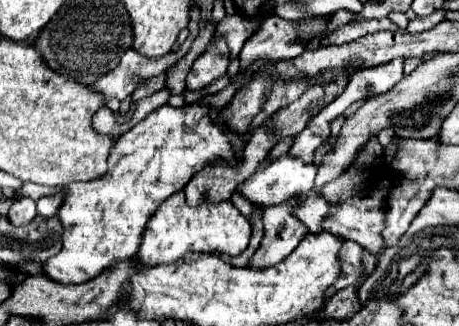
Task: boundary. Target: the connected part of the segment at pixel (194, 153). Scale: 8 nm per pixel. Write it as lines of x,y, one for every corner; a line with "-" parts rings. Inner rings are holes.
196,103
184,109
176,109
170,105
162,105
154,109
150,115
146,115
136,127
126,131
118,137
118,141
110,149
108,157
108,171
102,177
96,177
92,181
80,181
70,183
64,187
44,187
36,183
24,183
16,195
40,199
42,195
62,195
62,205
58,209
58,219
64,227
62,235
62,249
58,255
50,257
44,263
44,275
50,277
56,283
84,283
90,277
100,275
106,267
110,267
118,259
130,259
138,253
142,245
142,237
148,225
150,215
176,191
184,189
184,185
192,179
194,173
204,169
208,163
212,163
216,157
222,157
226,165
238,165
238,155
234,153
230,141
222,133
220,127
216,127
214,119
210,117
208,107
198,107

